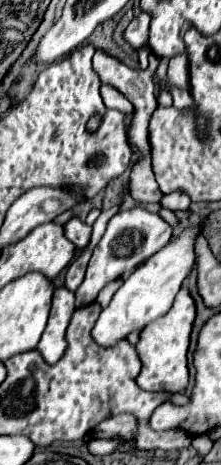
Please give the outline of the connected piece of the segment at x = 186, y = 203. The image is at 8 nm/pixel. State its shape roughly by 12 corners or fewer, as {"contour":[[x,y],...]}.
{"contour":[[182,190],[163,195],[160,205],[185,211],[191,200]]}

